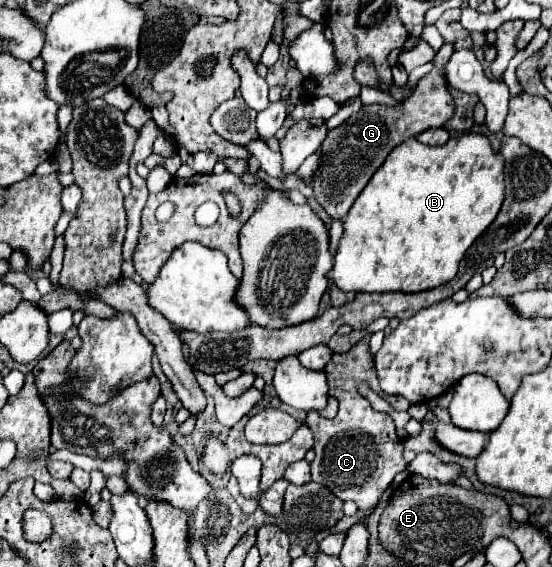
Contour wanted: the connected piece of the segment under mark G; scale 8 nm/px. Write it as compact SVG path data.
M434 68L430 74L426 74L418 82L418 88L412 92L412 96L398 106L384 106L384 104L362 106L360 112L352 114L338 128L328 130L320 146L322 152L320 166L312 176L312 190L316 202L324 208L324 212L332 220L342 220L350 210L352 202L368 184L368 180L374 176L374 172L384 164L386 156L398 144L402 144L406 138L418 136L428 128L444 126L444 122L452 116L452 112L454 112L454 102L450 92L446 90L444 72L440 68Z

